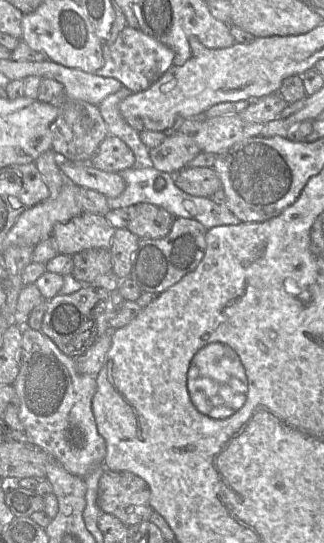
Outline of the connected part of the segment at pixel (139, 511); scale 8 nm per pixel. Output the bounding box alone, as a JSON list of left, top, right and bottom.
[97,469,154,527]

